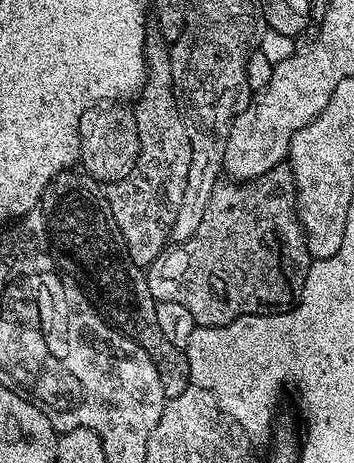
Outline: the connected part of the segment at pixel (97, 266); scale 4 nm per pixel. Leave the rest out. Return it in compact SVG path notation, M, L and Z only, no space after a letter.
M64 170L52 179L42 193L40 209L46 217L48 242L52 250L54 246L57 265L82 287L86 297L94 303L95 310L115 330L121 330L136 344L140 344L144 352L148 352L152 364L156 364L164 396L167 399L175 398L180 396L180 392L191 389L185 349L172 344L172 340L160 332L160 324L156 324L158 303L152 292L148 292L148 280L143 267L137 266L128 256L104 187L86 171Z

